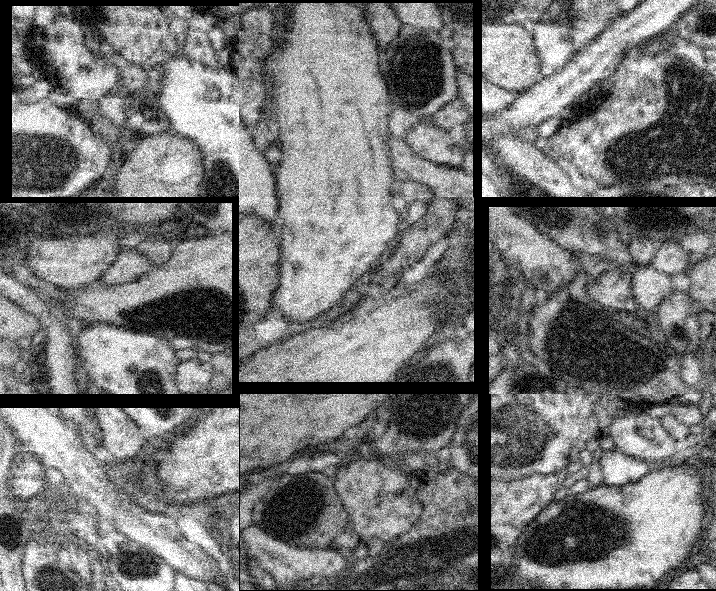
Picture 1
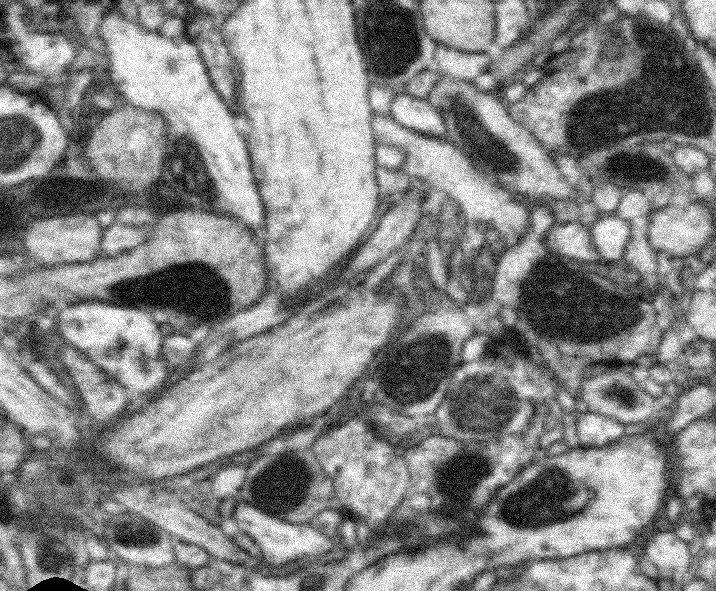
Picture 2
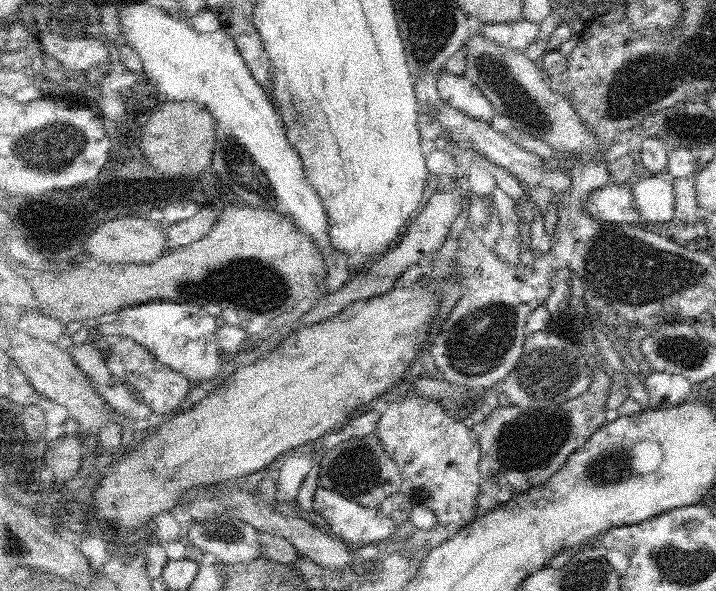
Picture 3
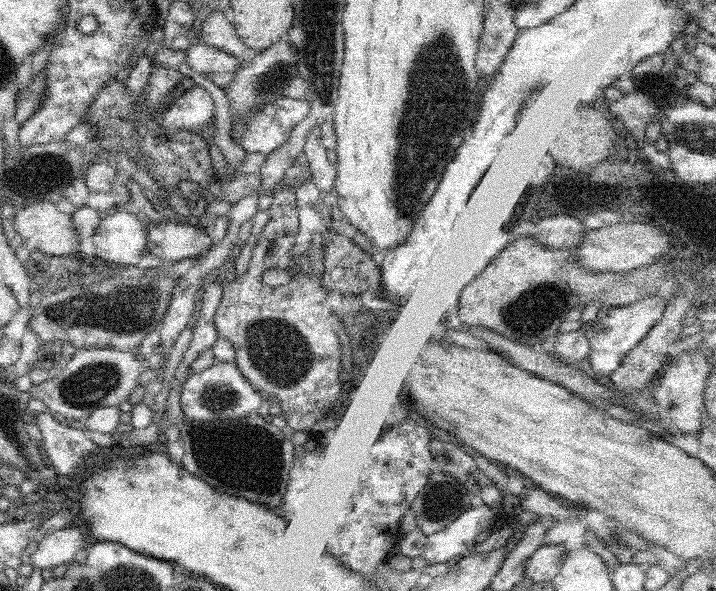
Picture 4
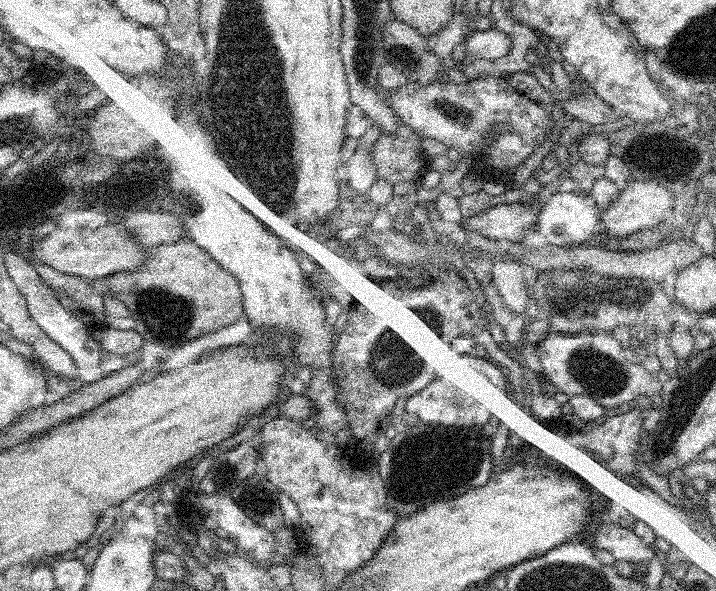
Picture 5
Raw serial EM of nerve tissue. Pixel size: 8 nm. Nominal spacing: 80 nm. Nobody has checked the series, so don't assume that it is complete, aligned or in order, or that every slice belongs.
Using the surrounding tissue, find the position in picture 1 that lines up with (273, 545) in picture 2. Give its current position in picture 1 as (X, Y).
(281, 568)

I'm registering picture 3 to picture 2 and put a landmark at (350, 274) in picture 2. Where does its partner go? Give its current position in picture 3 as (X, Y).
(406, 254)

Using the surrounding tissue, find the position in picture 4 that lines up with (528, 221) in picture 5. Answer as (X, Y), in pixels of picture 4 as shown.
(167, 242)

